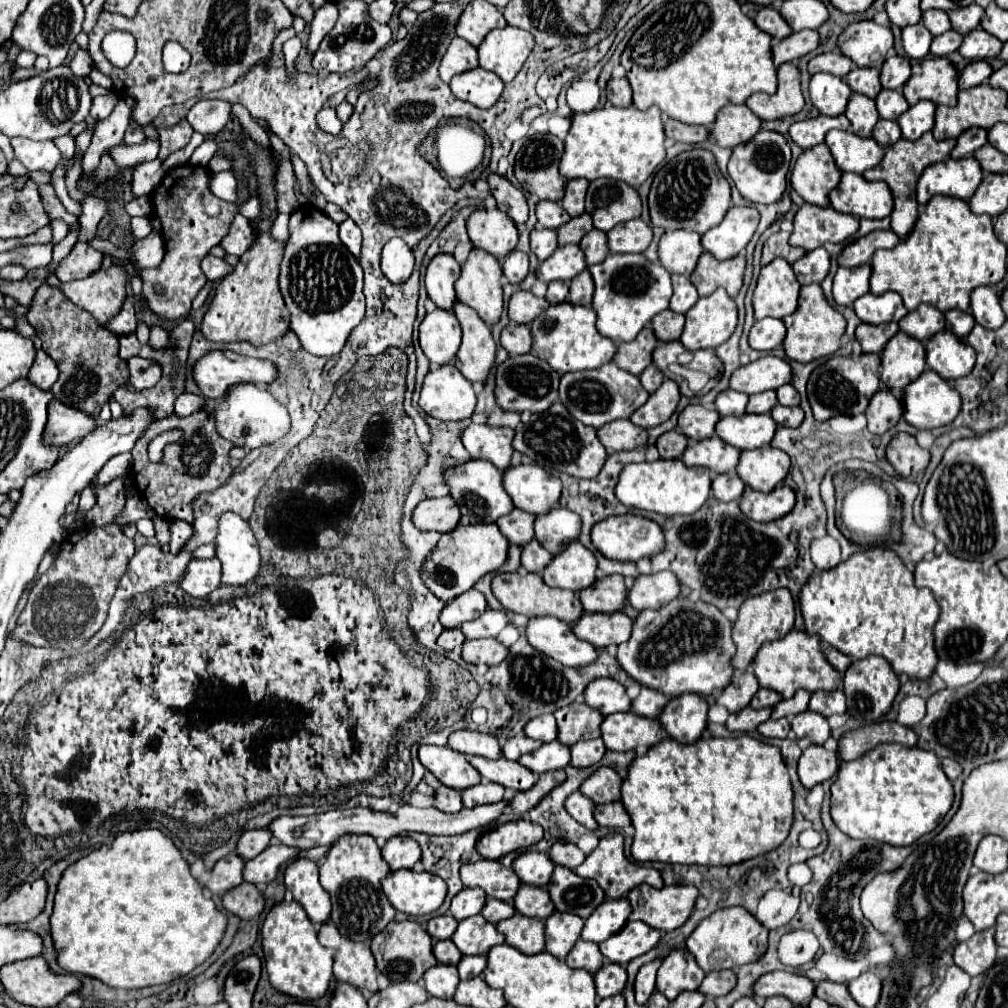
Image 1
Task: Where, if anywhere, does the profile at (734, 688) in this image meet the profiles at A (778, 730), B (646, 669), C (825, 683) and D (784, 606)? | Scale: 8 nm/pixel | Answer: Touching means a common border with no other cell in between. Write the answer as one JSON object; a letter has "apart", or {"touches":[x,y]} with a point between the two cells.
{"A":"apart","B":{"touches":[728,684]},"C":{"touches":[755,676]},"D":{"touches":[743,670]}}

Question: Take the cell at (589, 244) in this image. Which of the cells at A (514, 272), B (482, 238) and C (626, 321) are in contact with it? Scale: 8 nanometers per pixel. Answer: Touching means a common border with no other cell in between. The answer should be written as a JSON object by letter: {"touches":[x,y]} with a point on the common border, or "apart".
{"A":"apart","B":"apart","C":{"touches":[600,262]}}

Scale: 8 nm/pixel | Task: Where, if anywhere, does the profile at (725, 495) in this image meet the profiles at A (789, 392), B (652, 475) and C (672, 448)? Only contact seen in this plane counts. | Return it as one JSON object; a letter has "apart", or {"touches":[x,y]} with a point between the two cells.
{"A":"apart","B":{"touches":[710,485]},"C":"apart"}

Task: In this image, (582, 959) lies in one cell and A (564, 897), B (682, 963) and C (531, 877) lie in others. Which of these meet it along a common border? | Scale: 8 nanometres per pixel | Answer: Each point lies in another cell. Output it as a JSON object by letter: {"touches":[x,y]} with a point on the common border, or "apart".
{"A":"apart","B":"apart","C":"apart"}

